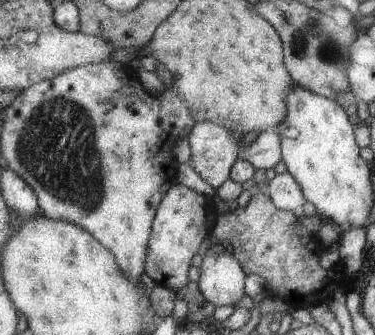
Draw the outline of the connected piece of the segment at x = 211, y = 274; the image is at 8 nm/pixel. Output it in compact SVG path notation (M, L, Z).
M231 252L207 256L202 261L199 290L216 307L234 307L243 298L243 266Z

